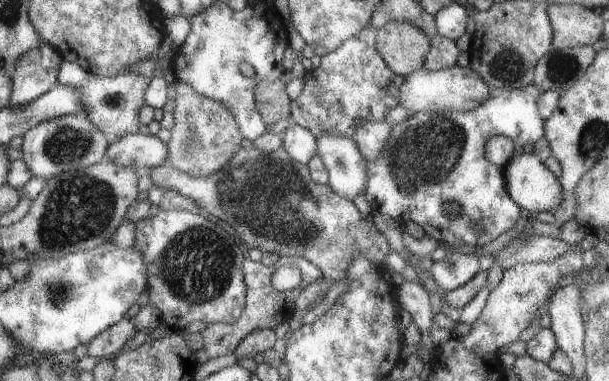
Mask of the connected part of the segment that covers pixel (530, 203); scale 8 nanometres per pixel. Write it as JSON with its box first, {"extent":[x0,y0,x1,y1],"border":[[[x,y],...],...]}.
{"extent":[502,153,561,214],"border":[[[533,153],[513,154],[502,171],[505,172],[507,196],[530,214],[550,214],[561,202],[557,177]]]}

